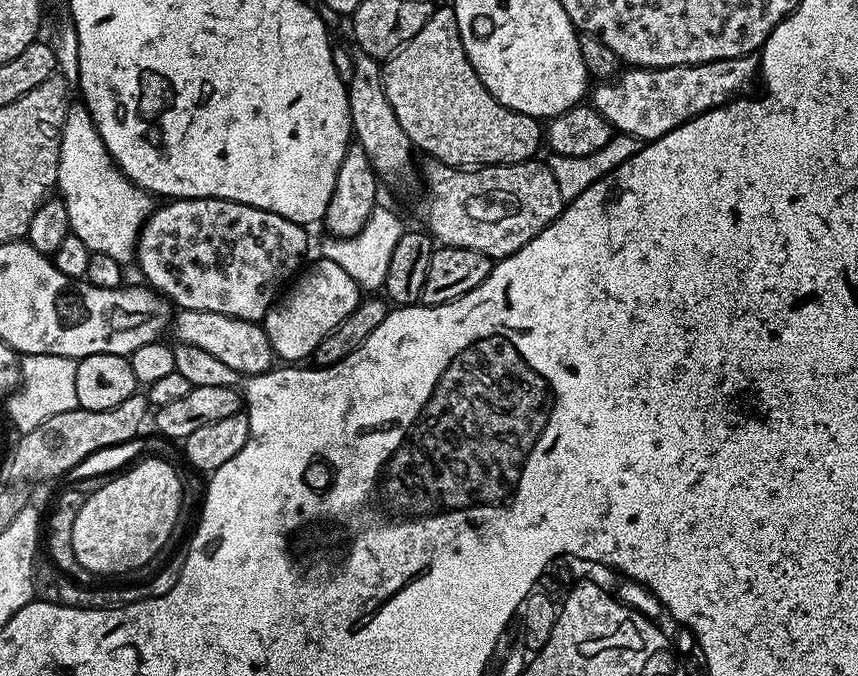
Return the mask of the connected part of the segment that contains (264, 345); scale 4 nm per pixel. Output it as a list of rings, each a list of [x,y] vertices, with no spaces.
[[[182,310],[176,315],[172,328],[176,330],[177,341],[204,350],[206,354],[214,354],[218,362],[226,362],[226,366],[230,366],[233,374],[240,375],[241,372],[241,377],[247,378],[262,374],[273,367],[274,353],[267,334],[259,323],[206,310]]]

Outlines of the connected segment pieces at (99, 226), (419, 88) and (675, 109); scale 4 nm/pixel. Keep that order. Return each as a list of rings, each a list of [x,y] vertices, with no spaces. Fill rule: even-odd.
[[[82,102],[73,103],[66,114],[56,183],[70,218],[71,235],[82,238],[92,253],[110,254],[110,258],[127,265],[136,255],[140,228],[154,211],[154,197],[127,180],[116,167],[116,161],[106,150],[96,123]]]
[[[437,7],[430,22],[426,22],[426,26],[422,26],[422,30],[418,30],[418,34],[406,42],[406,46],[383,61],[382,67],[386,98],[394,110],[394,118],[398,118],[398,126],[406,130],[412,145],[419,151],[421,148],[433,161],[450,164],[454,168],[521,164],[523,160],[531,160],[537,155],[540,144],[542,148],[541,121],[502,106],[502,102],[495,100],[490,90],[486,90],[474,66],[470,66],[470,58],[466,58],[466,50],[462,46],[462,34],[458,34],[455,7]]]
[[[755,55],[739,56],[738,58],[726,58],[718,62],[706,62],[705,64],[683,64],[677,68],[637,68],[635,66],[629,67],[627,70],[621,71],[619,74],[612,77],[611,80],[606,80],[597,83],[590,92],[591,107],[598,110],[598,114],[602,114],[602,118],[606,118],[606,122],[612,124],[613,129],[617,133],[625,136],[635,136],[641,142],[651,142],[662,138],[670,130],[674,130],[678,126],[682,126],[687,120],[694,119],[695,116],[701,116],[704,112],[709,112],[711,108],[721,108],[723,104],[731,104],[733,100],[737,99],[752,84],[752,79],[757,79],[758,76],[758,60]]]

